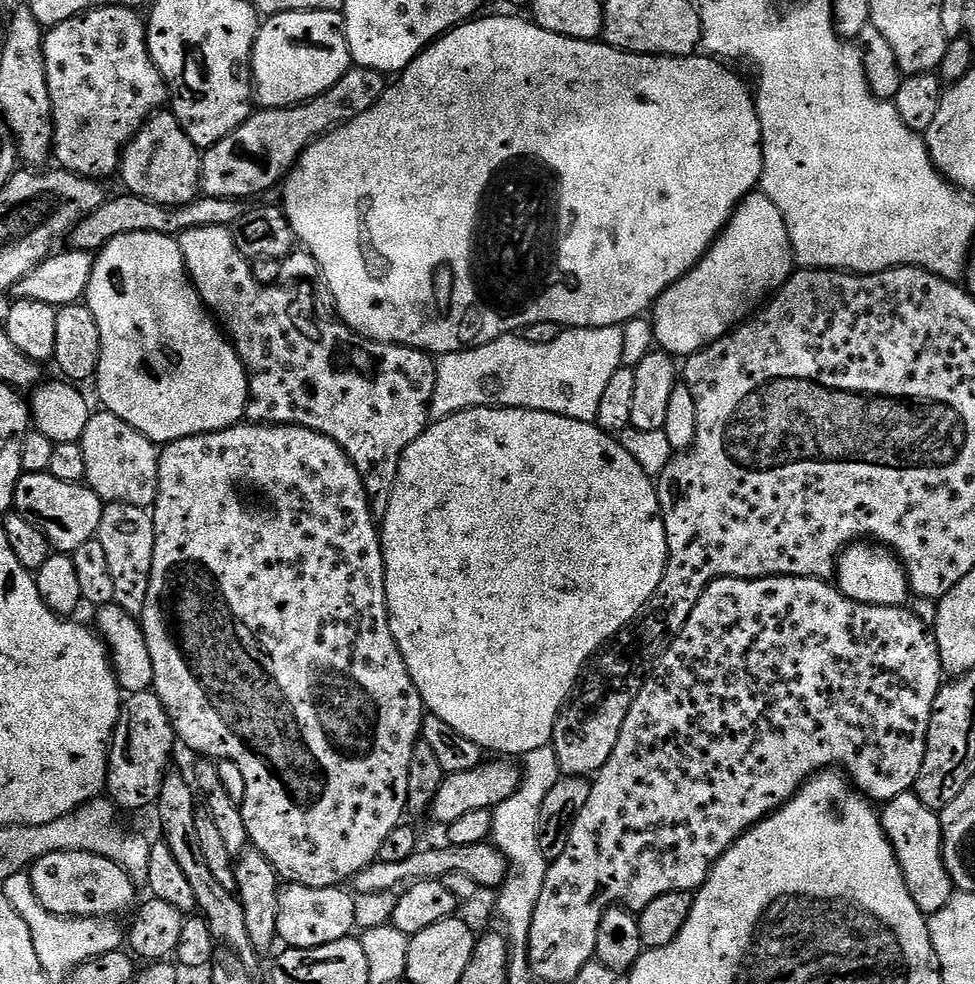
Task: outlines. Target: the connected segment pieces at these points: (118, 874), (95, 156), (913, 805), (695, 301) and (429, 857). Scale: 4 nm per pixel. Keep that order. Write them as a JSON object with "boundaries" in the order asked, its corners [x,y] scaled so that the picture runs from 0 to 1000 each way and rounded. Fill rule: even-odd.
{"boundaries":[[[[88,866],[47,867],[32,877],[31,889],[39,917],[57,931],[119,933],[122,932],[122,927],[129,926],[128,928],[130,928],[141,918],[142,902],[135,897],[129,884],[125,884],[125,880],[113,876],[113,872],[105,872],[101,868]]],[[[112,6],[109,8],[93,8],[90,12],[84,12],[80,16],[74,16],[68,22],[56,24],[45,34],[45,62],[47,63],[47,83],[51,91],[51,108],[53,109],[53,149],[55,163],[67,175],[75,175],[81,179],[91,179],[94,183],[106,184],[107,179],[118,180],[123,170],[123,155],[128,148],[139,138],[139,133],[152,122],[157,114],[165,113],[173,105],[172,86],[168,84],[162,67],[152,54],[152,29],[150,20],[141,9],[126,6]]],[[[933,804],[906,818],[903,837],[917,864],[933,913],[937,913],[937,921],[942,921],[942,925],[950,933],[956,932],[962,925],[966,925],[966,921],[970,921],[970,917],[974,917],[978,909],[976,893],[968,879],[963,828],[957,822],[951,821],[939,810],[938,804]]],[[[771,195],[755,210],[725,258],[673,304],[667,322],[669,337],[677,349],[674,351],[690,364],[719,358],[756,329],[762,329],[789,298],[812,282],[813,275],[810,238],[798,209],[783,195]]],[[[504,856],[486,860],[465,858],[454,861],[439,862],[436,866],[435,863],[429,864],[421,872],[416,872],[416,876],[392,876],[387,873],[386,877],[375,880],[375,884],[371,884],[360,894],[360,905],[366,912],[386,911],[389,907],[405,908],[411,900],[417,900],[428,894],[454,894],[457,888],[479,888],[482,892],[486,892],[489,903],[511,904],[522,889],[521,873]]]]}

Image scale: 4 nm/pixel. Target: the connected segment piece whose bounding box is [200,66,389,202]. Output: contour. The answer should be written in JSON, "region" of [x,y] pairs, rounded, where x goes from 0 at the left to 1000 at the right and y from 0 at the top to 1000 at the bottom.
{"region":[[[358,69],[338,91],[326,96],[309,106],[303,106],[296,110],[267,110],[259,113],[248,128],[244,128],[228,144],[224,144],[218,150],[212,151],[208,155],[205,164],[205,194],[210,199],[219,201],[236,201],[247,205],[253,204],[253,199],[267,199],[270,195],[275,195],[279,190],[286,188],[294,180],[295,176],[304,169],[305,163],[323,142],[328,141],[335,134],[341,133],[349,127],[375,116],[392,100],[392,96],[397,91],[399,82],[395,74],[378,69]]]}

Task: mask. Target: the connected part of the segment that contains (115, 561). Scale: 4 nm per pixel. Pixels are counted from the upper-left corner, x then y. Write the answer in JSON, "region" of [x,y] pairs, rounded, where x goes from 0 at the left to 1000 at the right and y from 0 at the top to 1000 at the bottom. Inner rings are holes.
{"region":[[[108,512],[101,548],[113,571],[113,583],[117,583],[117,614],[124,617],[129,624],[143,628],[150,616],[150,604],[154,604],[154,579],[158,575],[158,530],[153,517],[128,512]]]}

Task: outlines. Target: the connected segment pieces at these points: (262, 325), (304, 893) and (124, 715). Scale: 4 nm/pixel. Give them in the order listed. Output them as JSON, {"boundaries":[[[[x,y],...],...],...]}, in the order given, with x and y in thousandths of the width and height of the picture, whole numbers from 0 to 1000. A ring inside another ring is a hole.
{"boundaries":[[[[203,230],[199,234],[186,236],[183,243],[193,282],[196,283],[197,290],[201,292],[201,298],[205,300],[205,306],[217,318],[227,334],[232,338],[248,368],[251,380],[254,382],[253,426],[261,431],[305,431],[311,435],[322,437],[326,441],[334,441],[334,445],[347,449],[351,453],[351,457],[355,457],[359,470],[363,470],[363,474],[371,486],[373,496],[377,499],[383,524],[392,526],[398,517],[398,511],[404,498],[404,490],[408,486],[408,474],[416,453],[421,453],[421,449],[428,447],[439,436],[443,405],[445,404],[445,392],[447,391],[447,366],[431,354],[417,354],[415,350],[397,350],[391,346],[382,346],[378,341],[370,341],[362,337],[356,329],[348,324],[335,325],[334,322],[328,321],[327,315],[324,314],[324,301],[320,298],[321,290],[319,288],[308,287],[299,292],[288,291],[287,289],[269,291],[269,287],[265,287],[261,283],[256,264],[245,256],[237,231]]],[[[292,897],[285,913],[285,952],[296,963],[321,963],[347,957],[362,950],[361,942],[365,939],[364,917],[362,908],[352,901],[319,902]]],[[[159,702],[132,706],[123,721],[115,747],[115,760],[111,764],[110,812],[126,824],[127,821],[131,825],[139,825],[143,821],[155,822],[166,803],[168,790],[174,784],[172,775],[179,760],[183,760],[183,753],[176,732]]]]}

